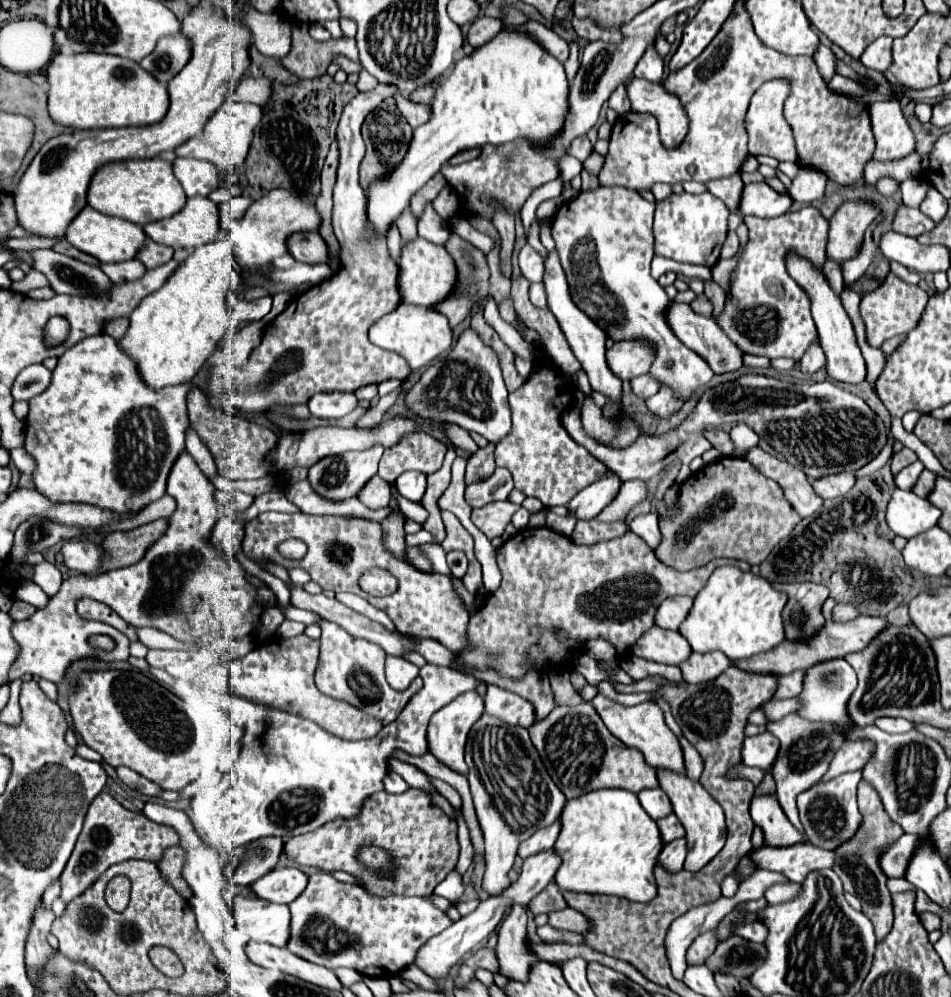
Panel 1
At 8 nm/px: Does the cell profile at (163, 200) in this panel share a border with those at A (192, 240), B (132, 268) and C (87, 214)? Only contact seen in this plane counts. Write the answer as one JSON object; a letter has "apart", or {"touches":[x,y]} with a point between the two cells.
{"A":{"touches":[167,216]},"B":"apart","C":{"touches":[113,216]}}

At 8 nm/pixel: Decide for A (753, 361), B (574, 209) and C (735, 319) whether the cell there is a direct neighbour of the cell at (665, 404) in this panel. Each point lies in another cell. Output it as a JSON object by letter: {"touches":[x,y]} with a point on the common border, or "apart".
{"A":"apart","B":{"touches":[674,390]},"C":"apart"}

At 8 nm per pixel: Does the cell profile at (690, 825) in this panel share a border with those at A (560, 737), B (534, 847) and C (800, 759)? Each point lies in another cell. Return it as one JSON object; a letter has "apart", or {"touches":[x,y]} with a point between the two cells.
{"A":{"touches":[656,777]},"B":"apart","C":"apart"}

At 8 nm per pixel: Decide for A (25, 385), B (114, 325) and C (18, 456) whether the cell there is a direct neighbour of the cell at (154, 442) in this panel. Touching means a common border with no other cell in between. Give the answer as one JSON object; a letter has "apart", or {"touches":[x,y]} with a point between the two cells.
{"A":{"touches":[43,390]},"B":{"touches":[110,335]},"C":{"touches":[31,457]}}

